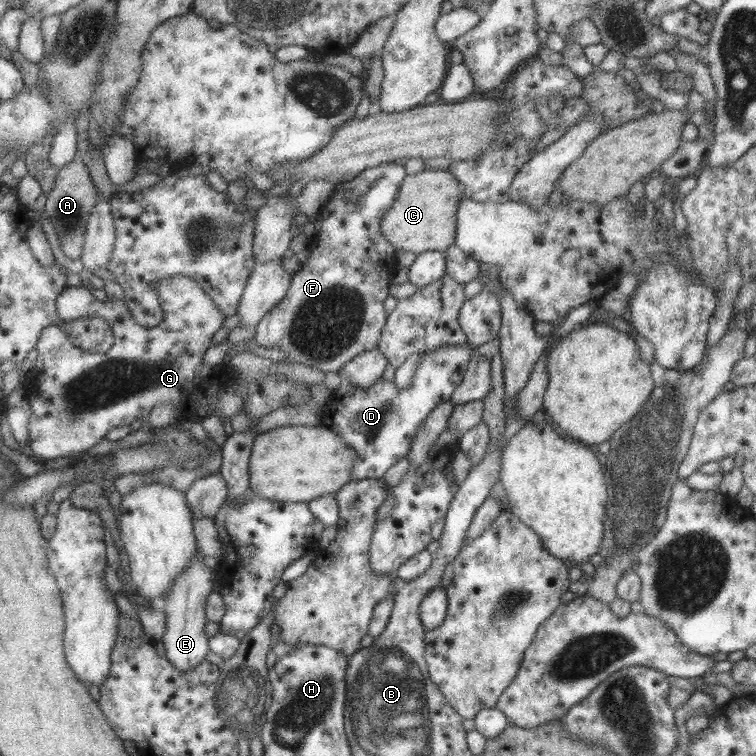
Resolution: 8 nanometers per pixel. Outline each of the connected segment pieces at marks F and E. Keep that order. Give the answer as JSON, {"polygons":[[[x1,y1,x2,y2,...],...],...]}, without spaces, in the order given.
{"polygons":[[[391,161,363,169,351,180,335,185,329,200,316,215,316,229,308,240,306,262,292,274,285,296,256,325,253,340,257,345,278,348,289,355,291,362,321,370,325,374,340,372,356,355,378,347,387,320,383,300,387,298,388,280,397,270,395,247,381,236,379,220,393,204,405,175,402,162]],[[199,550,191,555,189,565,171,581,167,593,165,593,165,629,160,641,163,643,165,658,169,660,173,667,179,671,187,672,197,667,199,663,205,661,208,649,208,636,203,631,205,628,205,604,207,594,211,592,211,579,213,572,205,567,201,561]]]}

